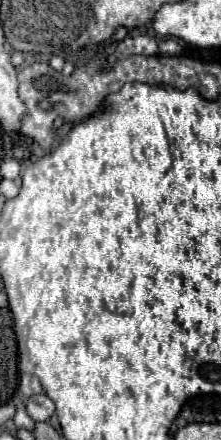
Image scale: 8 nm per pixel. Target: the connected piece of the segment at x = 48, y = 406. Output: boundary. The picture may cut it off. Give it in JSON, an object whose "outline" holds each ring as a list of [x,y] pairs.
{"outline":[[[37,394],[37,396],[31,396],[27,400],[27,414],[35,420],[35,422],[47,422],[53,412],[55,412],[55,404],[45,396],[45,394]]]}

